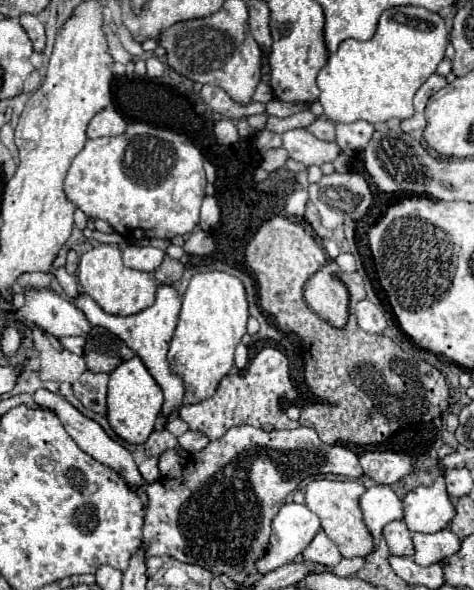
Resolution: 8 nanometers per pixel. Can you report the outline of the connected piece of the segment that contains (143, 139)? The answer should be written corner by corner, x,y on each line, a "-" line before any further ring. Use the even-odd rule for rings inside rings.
144,122
128,126
126,134
88,140
82,152
72,160
66,176
66,196
90,218
106,220
118,234
134,238
174,238
190,234
198,226
200,204
204,198
205,157
186,136
172,130
158,130

